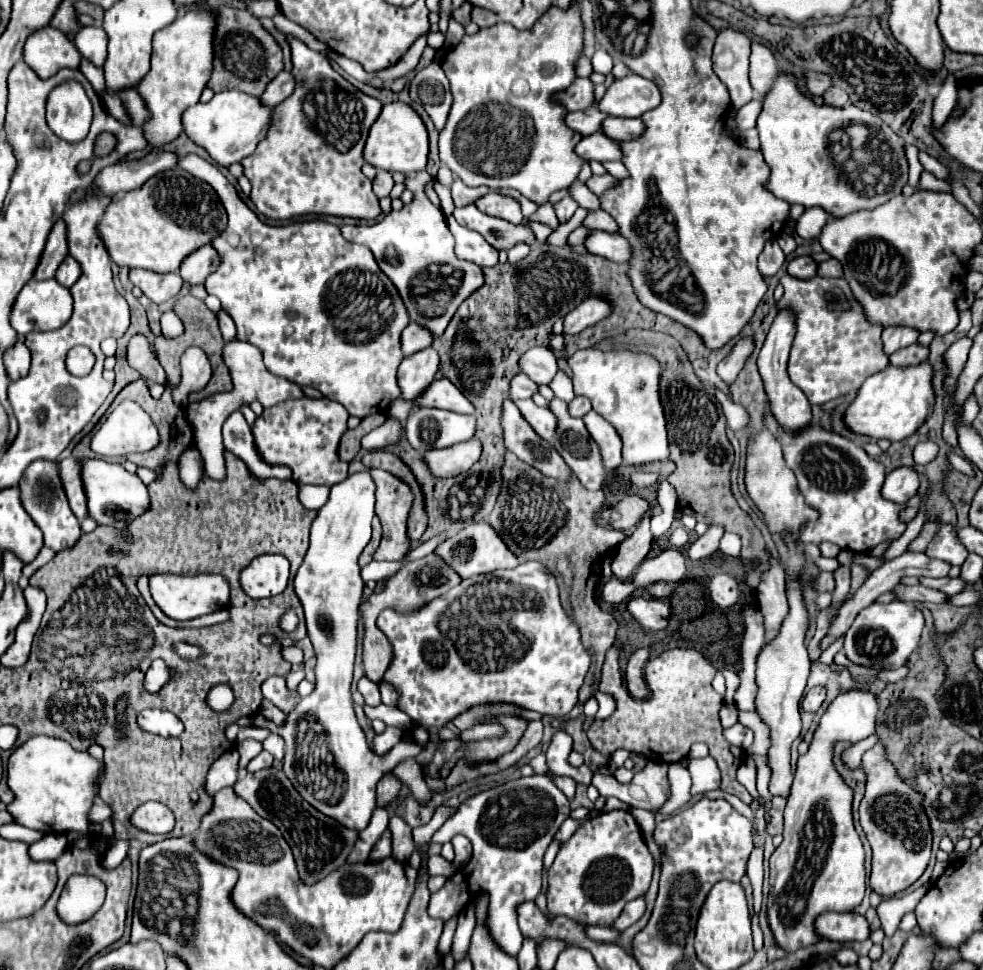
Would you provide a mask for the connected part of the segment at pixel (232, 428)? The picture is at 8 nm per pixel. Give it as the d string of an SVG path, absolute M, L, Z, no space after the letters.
M232 412L230 418L224 422L222 436L224 448L238 456L246 464L254 478L264 480L264 478L282 474L282 470L288 470L284 466L268 466L266 462L262 462L262 458L256 452L250 426L240 412Z

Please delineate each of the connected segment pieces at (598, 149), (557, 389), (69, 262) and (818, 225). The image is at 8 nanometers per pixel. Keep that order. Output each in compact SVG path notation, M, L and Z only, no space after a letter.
M596 132L590 136L584 136L580 140L580 144L576 146L576 154L586 158L588 162L598 160L598 162L606 162L606 160L622 160L622 150L620 144L610 140L604 132Z
M558 370L558 374L554 376L554 380L548 384L554 394L564 400L564 402L570 402L570 398L574 398L574 392L572 392L572 380L570 376L564 372L564 370Z
M68 256L68 258L60 264L60 268L58 268L58 272L56 272L56 280L58 280L62 286L70 288L70 286L80 278L80 274L82 274L80 264L78 264L72 256Z
M820 208L805 210L802 218L796 222L795 232L805 240L818 239L824 224L828 224L830 220L832 218L828 218L828 214L824 214L824 210L820 210Z

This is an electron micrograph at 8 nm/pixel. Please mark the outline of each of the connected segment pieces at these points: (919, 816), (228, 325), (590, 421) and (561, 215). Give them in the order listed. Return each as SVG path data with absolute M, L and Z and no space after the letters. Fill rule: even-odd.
M882 744L872 746L862 756L866 772L866 794L860 802L860 826L872 846L870 884L882 896L892 896L914 884L928 866L932 850L932 830L922 806L924 796L900 778L896 766L888 762Z
M220 310L220 312L218 312L218 322L220 322L222 336L236 336L236 326L234 326L232 318L230 318L224 310Z
M590 410L590 414L584 416L584 424L590 436L594 438L594 442L600 446L604 466L608 470L616 470L622 464L622 442L620 442L616 428L610 422L606 422L600 414L596 414L594 410Z
M566 196L566 198L562 198L560 202L556 202L552 208L554 208L558 220L560 220L560 222L566 222L566 220L572 218L572 214L574 214L576 208L578 208L578 204L576 204L576 200L572 200L570 196Z

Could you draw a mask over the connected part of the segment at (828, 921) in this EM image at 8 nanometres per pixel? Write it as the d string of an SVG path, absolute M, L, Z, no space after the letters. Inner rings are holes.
M824 912L816 920L816 930L836 942L862 942L870 936L870 924L858 912Z

